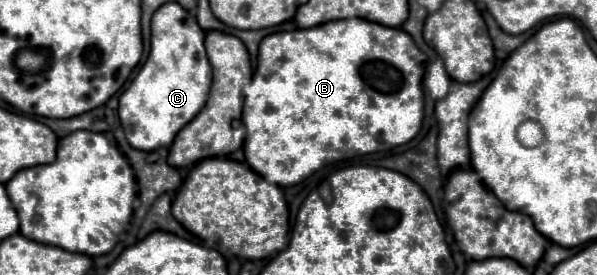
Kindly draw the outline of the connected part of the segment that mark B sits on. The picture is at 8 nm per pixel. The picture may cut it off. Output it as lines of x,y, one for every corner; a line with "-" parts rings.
361,18
333,20
307,30
265,36
259,44
257,70
243,104
247,164
271,184
293,186
327,164
409,142
417,136
423,120
425,66
425,56
405,30

